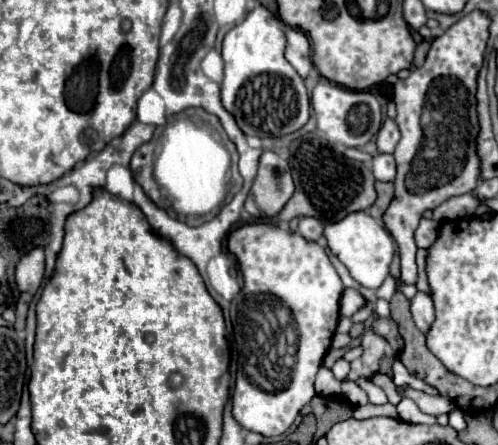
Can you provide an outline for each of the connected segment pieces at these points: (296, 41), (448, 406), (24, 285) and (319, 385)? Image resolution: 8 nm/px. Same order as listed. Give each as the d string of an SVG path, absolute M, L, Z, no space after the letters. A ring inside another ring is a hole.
M286 27L284 35L288 39L288 45L286 45L286 59L288 59L288 63L298 71L298 75L302 79L308 77L308 73L312 69L308 37L300 29L292 29L292 27Z
M402 387L402 395L410 397L424 413L434 415L434 417L438 417L442 413L450 413L456 407L448 397L432 397L432 395L426 395L422 391L416 391L412 387Z
M36 247L16 265L16 283L20 291L36 293L44 279L44 249Z
M320 367L314 385L316 385L316 393L320 397L334 397L334 395L340 395L342 381L338 381L328 367Z

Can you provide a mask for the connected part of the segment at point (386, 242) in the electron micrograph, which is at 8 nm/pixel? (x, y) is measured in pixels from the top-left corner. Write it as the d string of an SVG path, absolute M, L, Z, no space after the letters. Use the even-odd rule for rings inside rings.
M356 211L336 223L326 225L324 239L330 247L330 251L348 267L350 275L360 285L376 289L382 285L382 281L390 273L390 263L394 259L394 241L388 235L388 231L376 219L372 219L366 211Z

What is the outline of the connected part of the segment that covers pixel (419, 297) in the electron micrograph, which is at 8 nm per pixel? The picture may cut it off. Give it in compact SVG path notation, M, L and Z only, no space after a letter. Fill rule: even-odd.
M416 293L412 299L410 299L410 311L412 311L412 317L414 317L414 323L416 327L426 333L434 321L434 305L432 305L432 299L430 295L426 293Z

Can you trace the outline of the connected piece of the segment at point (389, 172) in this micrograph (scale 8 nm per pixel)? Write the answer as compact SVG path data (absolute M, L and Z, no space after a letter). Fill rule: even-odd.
M376 155L372 159L372 171L374 171L374 177L378 181L394 181L394 175L396 175L396 163L394 163L394 157L392 155Z

